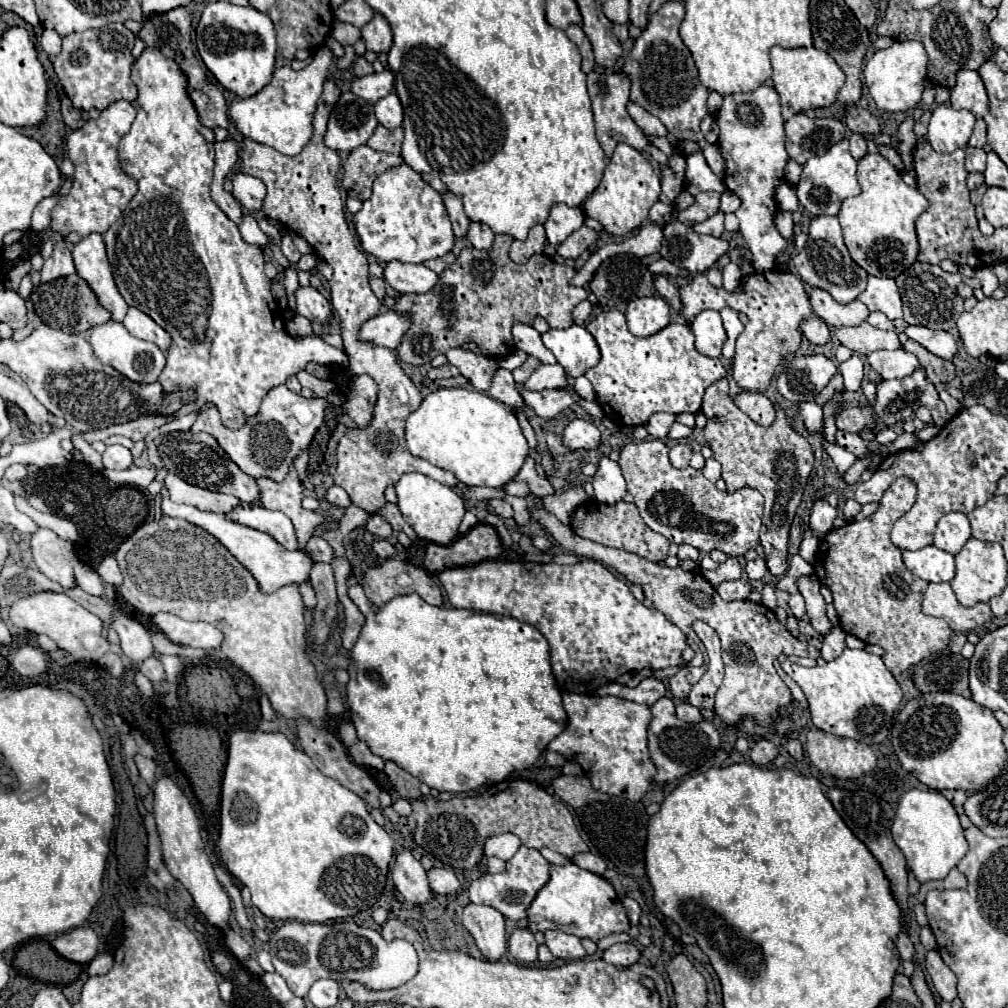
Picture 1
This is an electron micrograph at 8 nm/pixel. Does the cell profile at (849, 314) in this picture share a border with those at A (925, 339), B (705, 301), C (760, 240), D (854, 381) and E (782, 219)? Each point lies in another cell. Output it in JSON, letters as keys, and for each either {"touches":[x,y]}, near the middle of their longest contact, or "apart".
{"A":"apart","B":{"touches":[811,305]},"C":"apart","D":"apart","E":"apart"}

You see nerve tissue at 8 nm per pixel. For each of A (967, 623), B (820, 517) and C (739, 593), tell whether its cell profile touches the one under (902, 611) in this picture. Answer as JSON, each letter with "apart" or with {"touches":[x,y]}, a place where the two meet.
{"A":{"touches":[931,615]},"B":{"touches":[826,534]},"C":"apart"}

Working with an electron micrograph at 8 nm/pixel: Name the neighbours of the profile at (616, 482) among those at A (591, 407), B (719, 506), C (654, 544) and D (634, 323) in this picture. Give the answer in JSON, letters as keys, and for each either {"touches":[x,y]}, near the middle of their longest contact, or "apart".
{"A":"apart","B":{"touches":[623,476]},"C":{"touches":[606,503]},"D":"apart"}

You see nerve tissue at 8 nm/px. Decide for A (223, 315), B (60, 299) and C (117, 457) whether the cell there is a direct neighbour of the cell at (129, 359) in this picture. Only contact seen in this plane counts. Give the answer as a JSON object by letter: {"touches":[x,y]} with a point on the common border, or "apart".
{"A":{"touches":[163,367]},"B":{"touches":[98,324]},"C":"apart"}

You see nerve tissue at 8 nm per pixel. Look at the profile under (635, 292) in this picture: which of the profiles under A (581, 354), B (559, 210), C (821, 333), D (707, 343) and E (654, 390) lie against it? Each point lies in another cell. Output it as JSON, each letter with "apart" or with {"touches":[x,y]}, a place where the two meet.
{"A":"apart","B":"apart","C":"apart","D":"apart","E":{"touches":[612,308]}}

